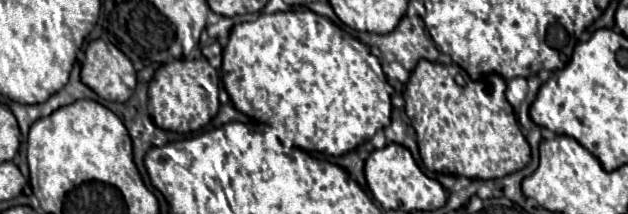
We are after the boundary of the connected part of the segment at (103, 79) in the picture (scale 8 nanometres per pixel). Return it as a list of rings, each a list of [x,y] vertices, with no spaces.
[[[96,39],[86,47],[80,77],[84,85],[106,101],[124,103],[136,89],[136,71],[132,61],[112,43],[104,43],[102,39]]]

